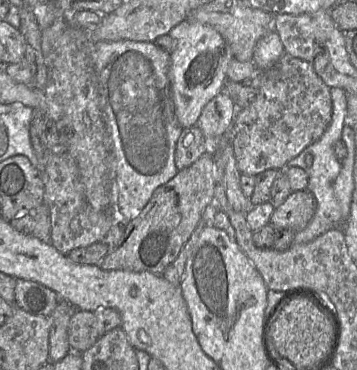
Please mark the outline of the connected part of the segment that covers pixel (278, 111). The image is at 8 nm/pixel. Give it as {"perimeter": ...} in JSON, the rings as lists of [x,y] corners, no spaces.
{"perimeter":[[[285,53],[259,74],[256,99],[248,107],[238,109],[232,126],[232,146],[238,169],[241,174],[250,176],[269,169],[284,171],[289,161],[323,136],[332,120],[331,88],[323,82],[310,62]]]}

